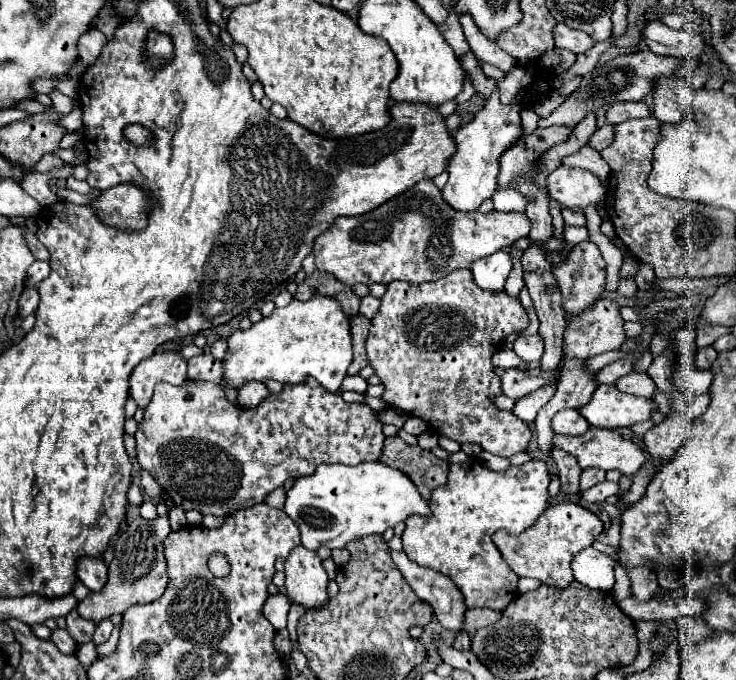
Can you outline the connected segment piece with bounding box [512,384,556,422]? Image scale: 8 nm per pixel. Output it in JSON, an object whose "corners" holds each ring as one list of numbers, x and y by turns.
{"corners":[[548,384,548,386,542,386,540,390,532,392,530,396,520,398,520,400,516,402,516,406,514,406,512,412,514,412,518,418,526,420,526,422,534,422,538,410,554,396,554,392,556,392,556,386,550,386,550,384]]}

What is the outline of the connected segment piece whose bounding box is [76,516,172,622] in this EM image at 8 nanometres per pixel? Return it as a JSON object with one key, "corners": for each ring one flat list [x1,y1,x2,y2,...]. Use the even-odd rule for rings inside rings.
{"corners":[[168,516,164,518,136,518,126,524,126,528,114,540,114,560,108,566,108,582,100,592,88,594,78,604,78,614,82,618,100,622,102,618,110,618,112,614,124,614,134,604,148,604,160,598,168,584,168,570,164,558,164,540,170,534]]}

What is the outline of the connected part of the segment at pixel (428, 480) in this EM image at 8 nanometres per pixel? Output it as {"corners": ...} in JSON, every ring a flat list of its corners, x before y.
{"corners":[[398,436,386,438,380,462,406,472,418,486,424,500,430,498,434,488,446,484,448,478,448,462,436,458,428,450,420,450,420,446,406,444]]}

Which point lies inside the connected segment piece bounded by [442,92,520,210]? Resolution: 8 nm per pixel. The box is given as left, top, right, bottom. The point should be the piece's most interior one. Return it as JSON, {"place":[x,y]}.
{"place":[473,169]}

